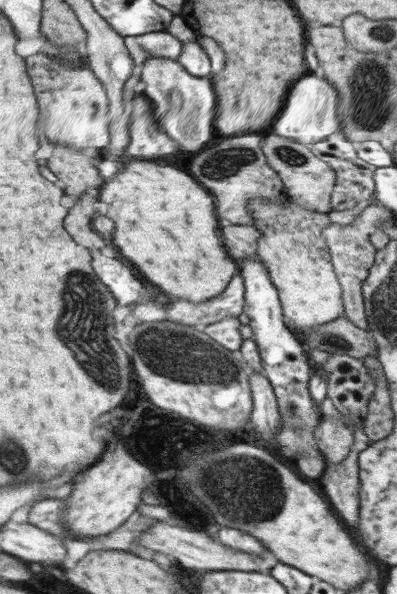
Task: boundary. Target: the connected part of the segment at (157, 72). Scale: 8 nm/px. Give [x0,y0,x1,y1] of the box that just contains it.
[139,57,217,151]

